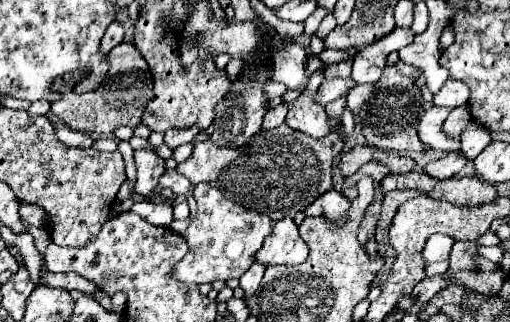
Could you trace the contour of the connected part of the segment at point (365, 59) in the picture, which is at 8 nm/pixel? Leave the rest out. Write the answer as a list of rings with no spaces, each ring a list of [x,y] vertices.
[[[395,27],[395,31],[383,39],[379,39],[377,43],[361,49],[355,59],[353,59],[353,73],[351,77],[357,83],[375,83],[381,77],[381,71],[385,67],[385,57],[391,51],[397,51],[401,47],[411,45],[415,39],[415,33],[411,29],[399,29]]]

